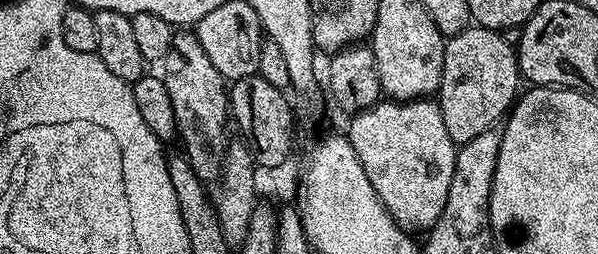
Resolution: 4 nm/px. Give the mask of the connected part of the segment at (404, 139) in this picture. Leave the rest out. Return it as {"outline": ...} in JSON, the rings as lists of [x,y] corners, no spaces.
{"outline":[[[381,99],[351,119],[346,136],[384,210],[409,233],[427,234],[446,207],[458,148],[446,131],[446,123],[442,123],[439,104],[432,99]]]}

